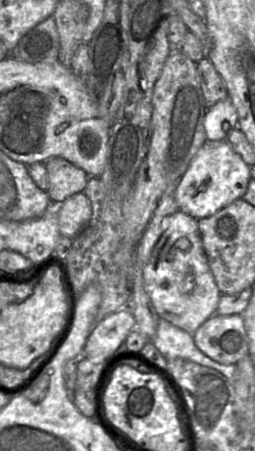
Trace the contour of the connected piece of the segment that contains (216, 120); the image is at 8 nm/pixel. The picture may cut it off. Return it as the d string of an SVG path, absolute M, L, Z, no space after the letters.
M228 97L207 109L203 121L206 141L226 140L238 125L238 112Z

